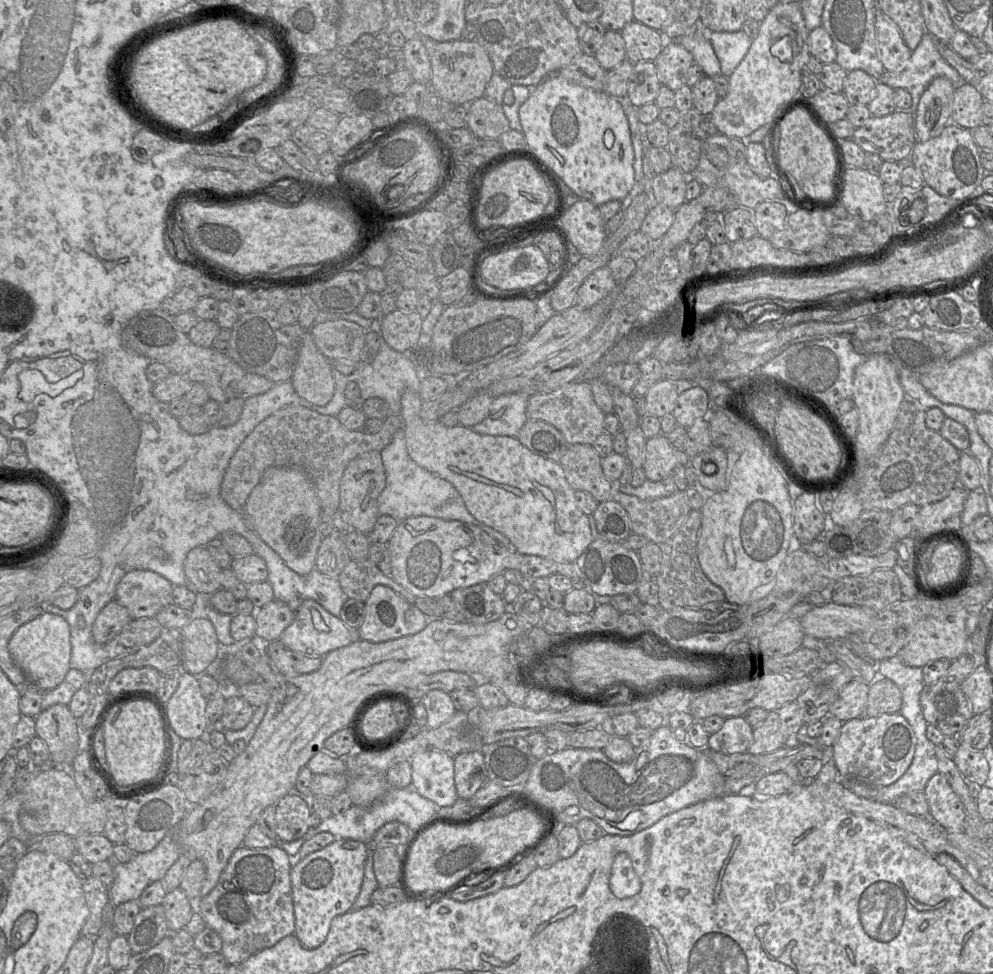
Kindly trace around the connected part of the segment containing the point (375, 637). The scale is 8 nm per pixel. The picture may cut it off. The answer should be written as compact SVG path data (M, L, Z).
M376 585L365 601L364 618L356 629L356 637L369 642L386 642L420 632L428 623L427 618L414 604L384 585Z

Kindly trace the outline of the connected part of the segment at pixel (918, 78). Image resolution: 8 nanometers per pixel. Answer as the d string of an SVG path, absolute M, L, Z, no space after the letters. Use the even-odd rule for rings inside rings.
M926 32L917 48L912 51L907 67L900 73L884 68L880 80L893 89L905 88L912 98L910 112L916 113L920 98L930 82L936 77L945 77L953 84L962 82L960 74L940 54L937 40Z

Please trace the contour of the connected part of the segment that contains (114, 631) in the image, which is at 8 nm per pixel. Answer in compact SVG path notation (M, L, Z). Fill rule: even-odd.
M116 600L107 603L92 625L92 637L98 644L113 639L132 620L128 610Z

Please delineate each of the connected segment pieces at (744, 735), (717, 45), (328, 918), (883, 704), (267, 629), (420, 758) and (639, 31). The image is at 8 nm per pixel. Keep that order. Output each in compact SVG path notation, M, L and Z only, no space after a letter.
M743 716L729 717L720 730L709 735L707 748L724 754L744 753L752 739L753 727Z
M742 30L735 32L707 32L720 64L721 75L729 77L746 55L752 39Z
M336 838L324 848L308 854L298 862L293 861L291 883L294 904L294 935L307 949L315 949L326 940L332 921L351 910L362 884L365 863L370 845L349 838Z
M879 676L869 685L868 700L863 717L900 713L902 695L895 683Z
M273 599L254 614L255 636L263 643L279 640L283 631L293 622L294 614L287 603Z
M427 749L416 753L410 759L411 787L423 797L433 801L439 807L451 806L458 798L454 782L454 757L448 752Z
M631 21L622 30L626 59L633 64L640 61L655 61L667 41L660 31L640 22Z

